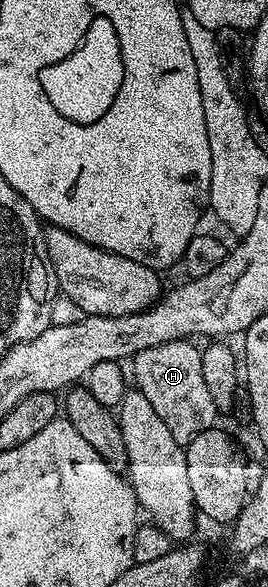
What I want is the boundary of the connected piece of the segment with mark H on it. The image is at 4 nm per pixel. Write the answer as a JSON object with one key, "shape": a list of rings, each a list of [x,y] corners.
{"shape":[[[181,339],[179,341],[168,341],[166,344],[160,344],[158,347],[150,347],[145,349],[145,351],[142,351],[140,353],[136,353],[135,356],[132,358],[130,365],[132,365],[132,373],[130,369],[130,375],[132,378],[132,375],[134,377],[134,381],[136,383],[135,388],[137,389],[137,392],[140,392],[142,395],[146,396],[146,399],[150,402],[150,407],[154,409],[155,412],[157,412],[158,417],[162,419],[162,423],[166,424],[166,427],[170,430],[170,435],[173,436],[174,441],[182,446],[187,446],[190,442],[193,441],[194,437],[198,434],[200,434],[202,431],[211,428],[215,424],[215,417],[218,417],[217,409],[212,401],[212,398],[209,394],[209,390],[206,386],[206,382],[202,376],[202,354],[201,350],[198,347],[194,347],[195,345],[193,342],[190,342],[186,339]]]}

